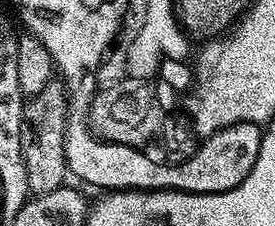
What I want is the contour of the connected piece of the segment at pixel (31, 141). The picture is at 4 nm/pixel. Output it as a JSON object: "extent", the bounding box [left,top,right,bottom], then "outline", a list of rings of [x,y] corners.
{"extent":[22,80,68,195],"outline":[[[52,80],[39,94],[33,95],[22,107],[22,159],[28,176],[31,195],[42,195],[60,189],[68,178],[64,156],[66,131],[66,87]]]}

